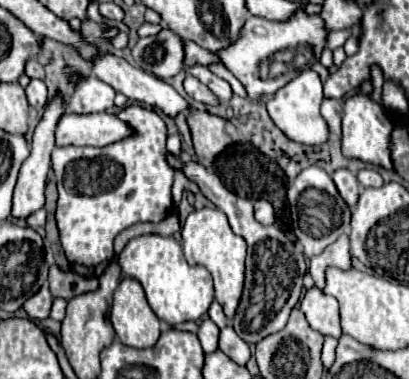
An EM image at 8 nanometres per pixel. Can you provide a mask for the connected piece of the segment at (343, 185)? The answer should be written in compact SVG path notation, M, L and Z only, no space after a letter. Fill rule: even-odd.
M336 171L332 175L332 179L334 179L334 183L336 183L336 187L338 187L340 195L342 195L342 199L352 209L358 203L358 197L360 197L360 183L358 183L356 175L350 173L350 171Z

